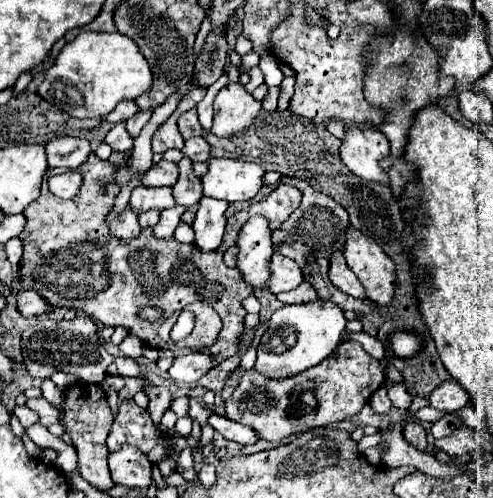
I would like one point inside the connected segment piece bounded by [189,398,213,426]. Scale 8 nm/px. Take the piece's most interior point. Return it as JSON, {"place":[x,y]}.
{"place":[197,412]}

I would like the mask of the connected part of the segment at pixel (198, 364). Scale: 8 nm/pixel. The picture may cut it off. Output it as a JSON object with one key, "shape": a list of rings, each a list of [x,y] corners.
{"shape":[[[195,351],[185,357],[177,357],[169,369],[169,375],[173,381],[179,381],[179,383],[195,383],[211,369],[213,369],[211,355]]]}

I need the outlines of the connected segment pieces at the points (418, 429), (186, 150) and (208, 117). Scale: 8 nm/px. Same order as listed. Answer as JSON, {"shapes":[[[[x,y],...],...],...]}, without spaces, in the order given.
{"shapes":[[[[407,421],[405,427],[403,427],[403,435],[405,435],[407,443],[417,447],[419,451],[425,451],[425,447],[427,447],[427,433],[425,433],[425,429],[419,423]]],[[[193,137],[193,139],[185,141],[181,153],[183,153],[183,157],[187,157],[191,161],[207,161],[209,149],[211,149],[211,145],[203,137]]],[[[223,73],[211,87],[207,87],[207,93],[203,97],[203,101],[199,101],[197,105],[197,111],[199,111],[199,121],[203,125],[203,129],[211,129],[211,123],[213,123],[213,99],[217,95],[217,91],[221,87],[225,87],[229,81],[227,81],[227,75]]]]}

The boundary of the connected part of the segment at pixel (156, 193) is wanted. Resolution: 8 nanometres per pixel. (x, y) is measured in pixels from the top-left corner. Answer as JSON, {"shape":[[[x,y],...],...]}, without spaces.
{"shape":[[[137,187],[131,193],[131,207],[139,213],[147,209],[161,211],[173,205],[175,205],[175,199],[173,199],[171,187]]]}

